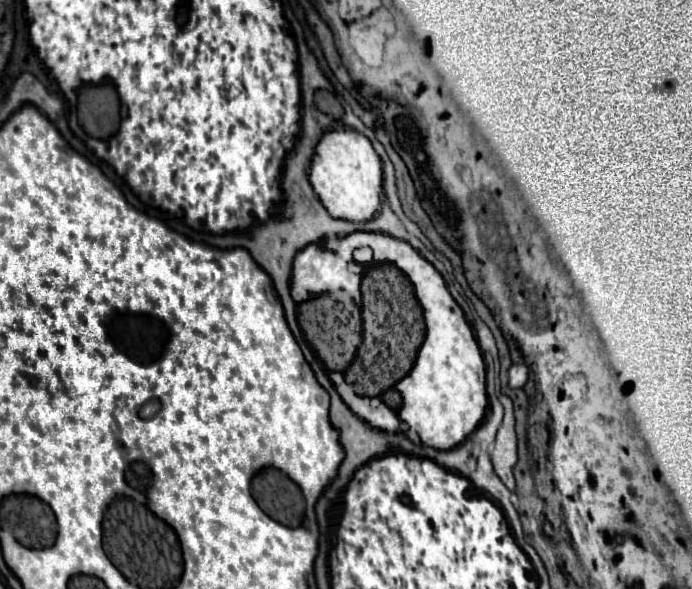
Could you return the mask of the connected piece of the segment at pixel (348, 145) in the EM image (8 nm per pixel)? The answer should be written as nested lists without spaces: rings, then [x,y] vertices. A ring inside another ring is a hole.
[[[351,129],[327,131],[317,143],[315,157],[309,169],[309,181],[329,215],[351,223],[369,221],[381,209],[383,169],[369,139]]]

